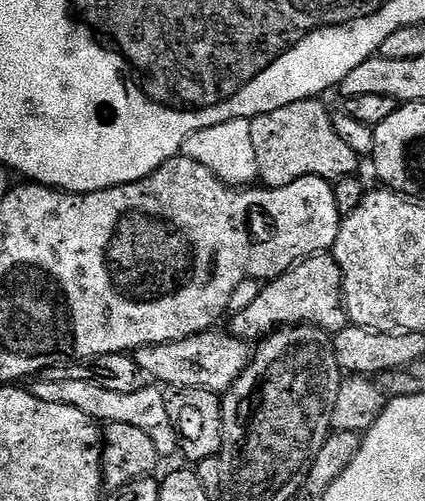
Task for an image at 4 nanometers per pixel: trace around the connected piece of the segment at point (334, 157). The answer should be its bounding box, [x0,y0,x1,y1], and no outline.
[250,99,361,188]

